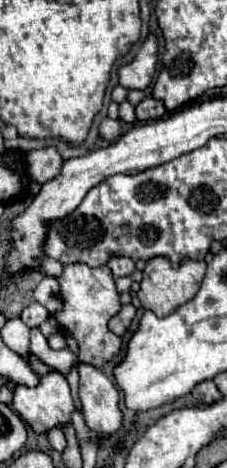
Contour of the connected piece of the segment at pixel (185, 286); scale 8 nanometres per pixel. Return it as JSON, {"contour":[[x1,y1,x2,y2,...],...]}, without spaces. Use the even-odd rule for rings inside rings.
{"contour":[[154,257,144,267,142,291,138,291,138,299,142,301,142,307,152,311,154,315,158,317,170,315,174,309,178,309,198,293,202,277,204,277,204,261,186,259,180,263,180,267,172,267,170,261,166,261,164,257]]}

